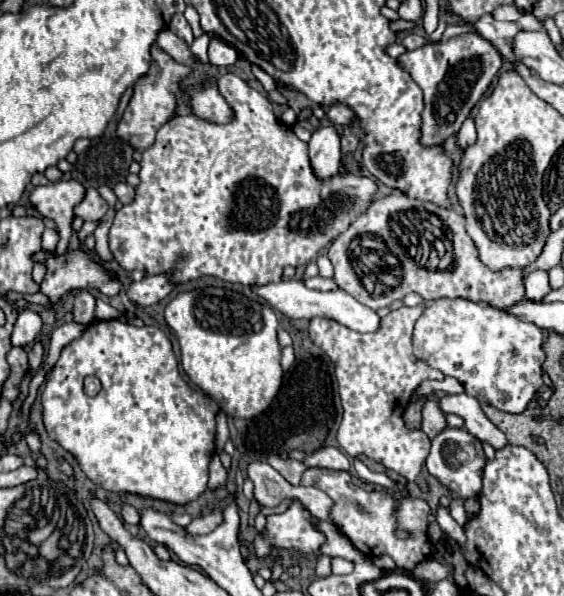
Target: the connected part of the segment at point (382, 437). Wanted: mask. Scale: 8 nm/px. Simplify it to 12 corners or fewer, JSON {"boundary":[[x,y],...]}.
{"boundary":[[426,306],[372,334],[310,320],[336,364],[340,448],[422,484],[430,438],[404,426],[420,382],[412,352]]}

